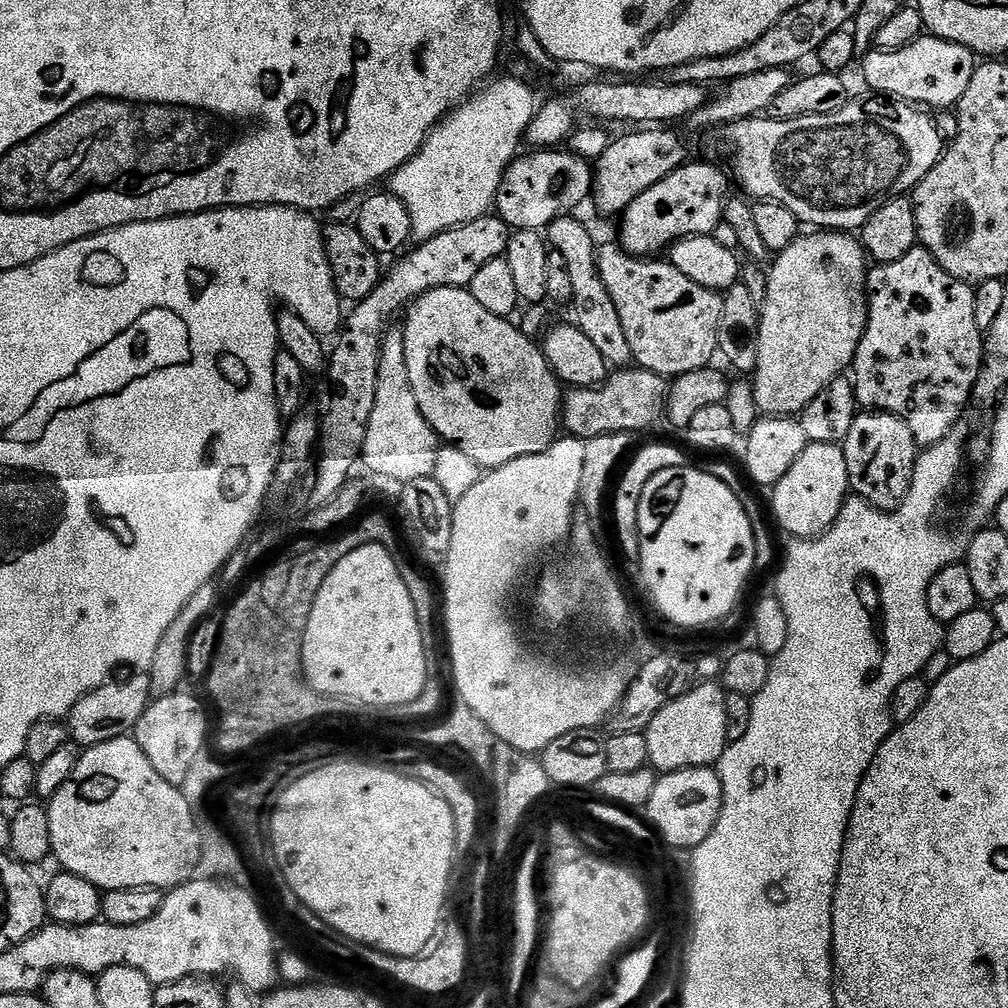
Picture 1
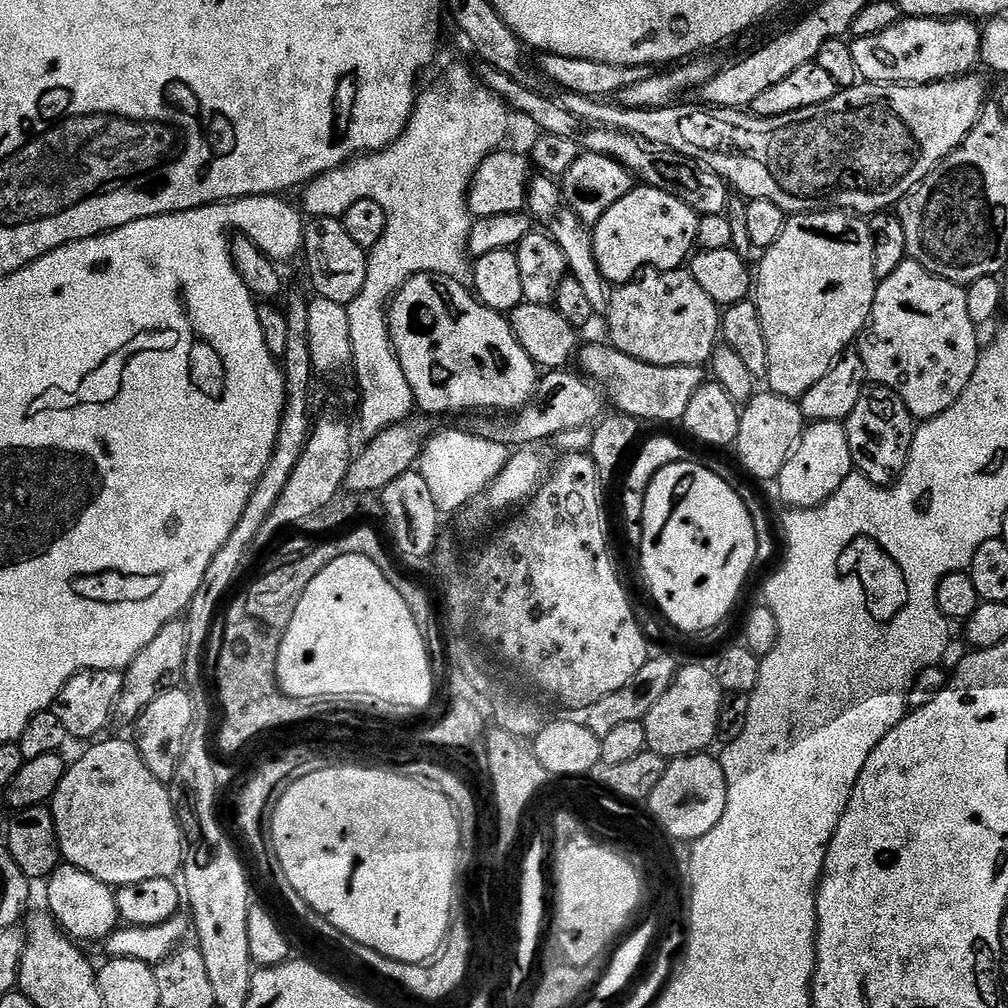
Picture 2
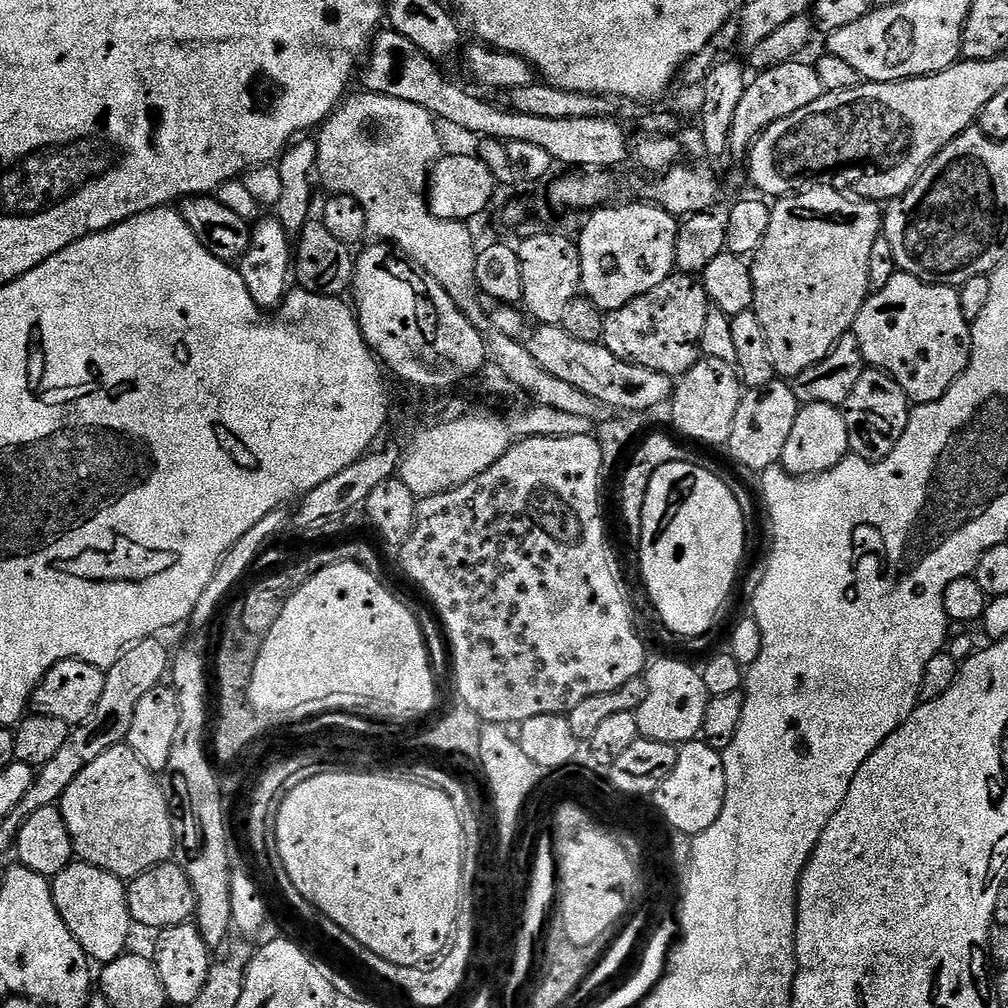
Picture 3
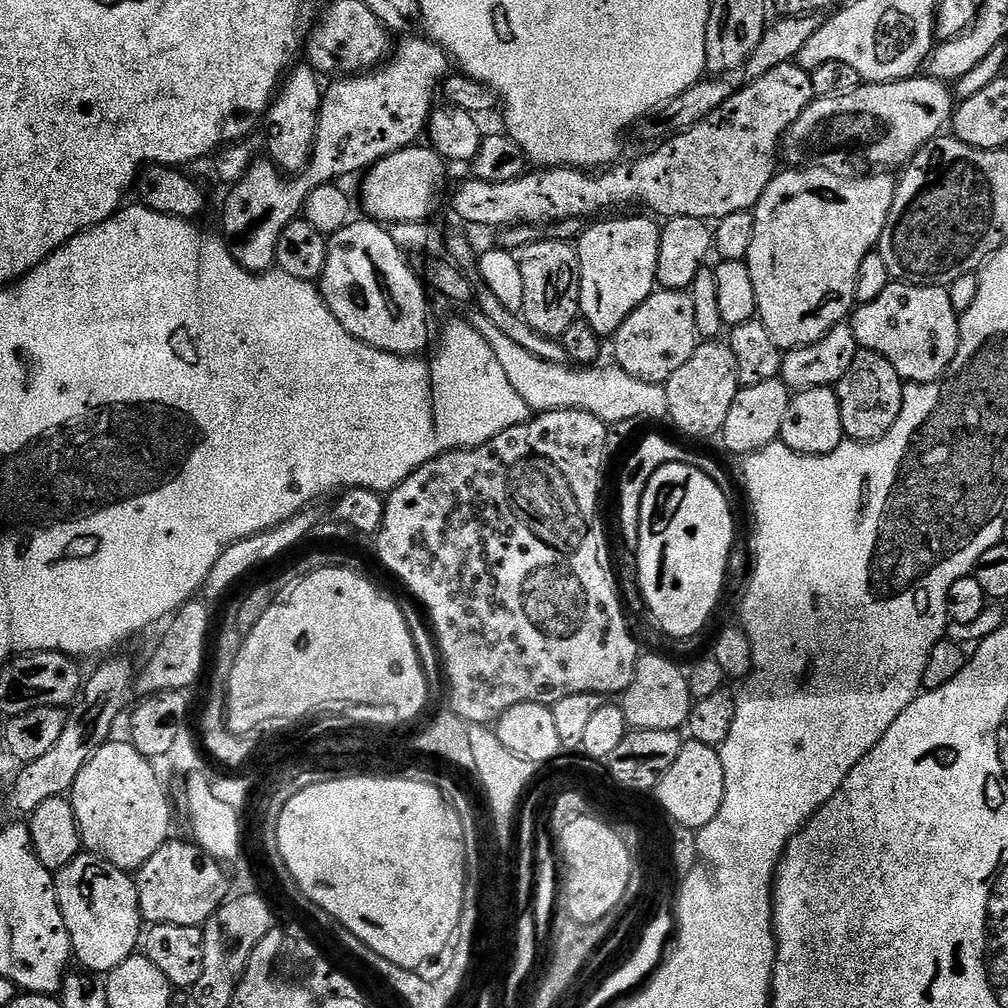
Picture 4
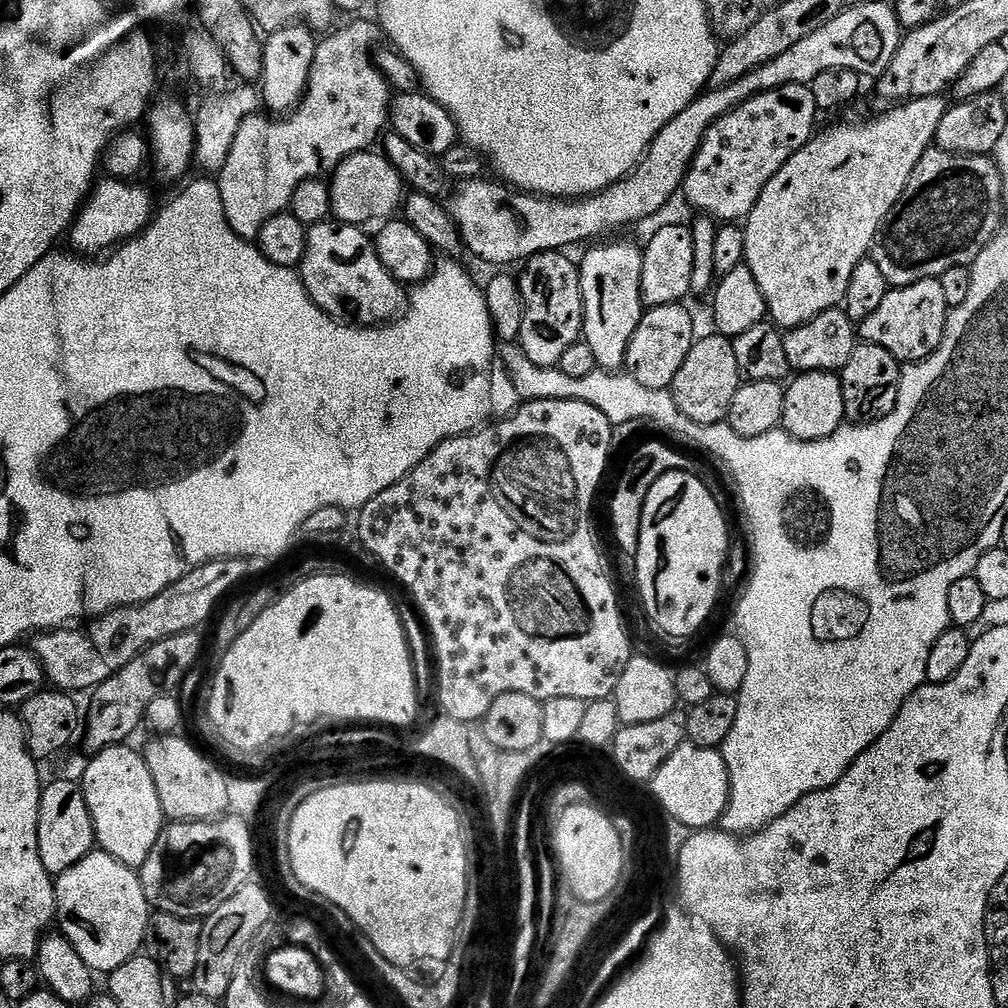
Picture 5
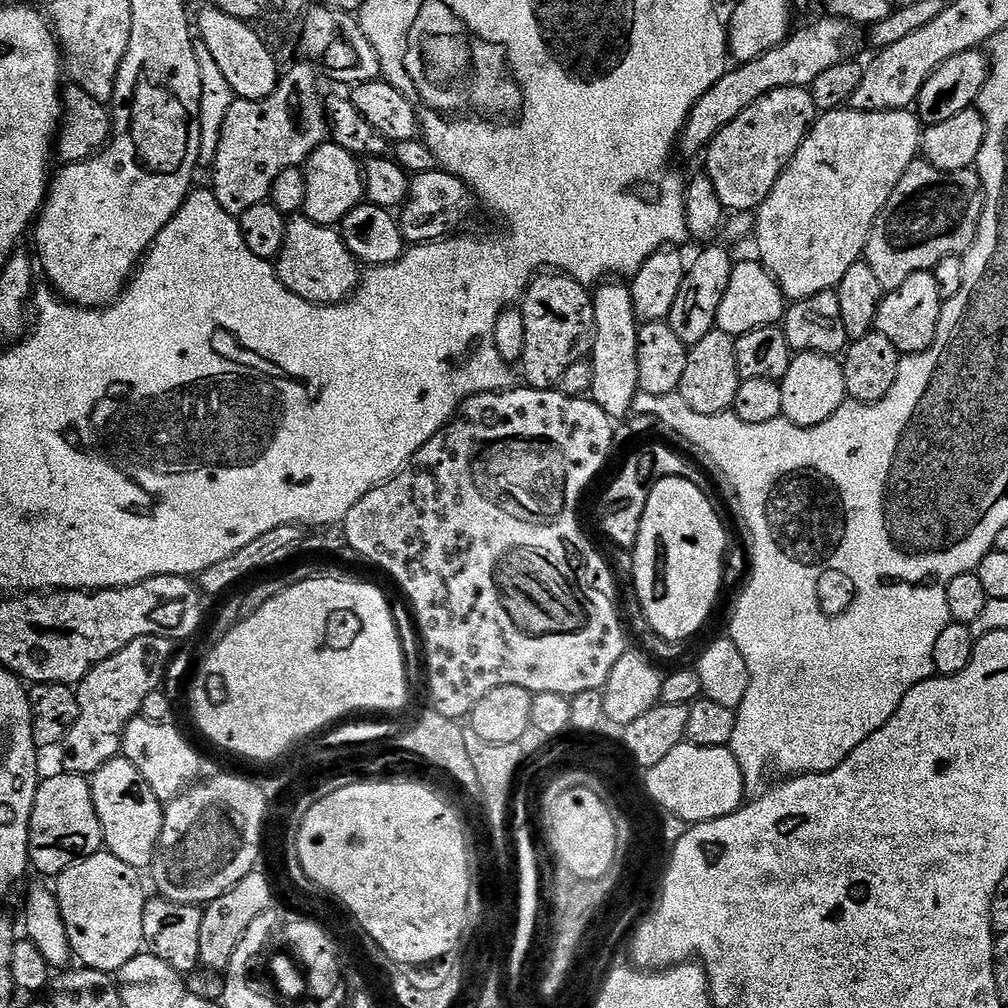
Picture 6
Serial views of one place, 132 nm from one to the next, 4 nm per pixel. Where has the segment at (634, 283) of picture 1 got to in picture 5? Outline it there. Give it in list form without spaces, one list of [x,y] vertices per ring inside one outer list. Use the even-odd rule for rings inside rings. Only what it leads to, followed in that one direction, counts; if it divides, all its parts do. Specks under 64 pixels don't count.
[[[679,303],[648,308],[638,322],[638,330],[634,330],[634,338],[630,338],[624,368],[627,375],[638,378],[638,382],[649,390],[671,389],[682,362],[686,362],[686,357],[697,342],[696,320],[691,310],[684,307],[688,306]]]

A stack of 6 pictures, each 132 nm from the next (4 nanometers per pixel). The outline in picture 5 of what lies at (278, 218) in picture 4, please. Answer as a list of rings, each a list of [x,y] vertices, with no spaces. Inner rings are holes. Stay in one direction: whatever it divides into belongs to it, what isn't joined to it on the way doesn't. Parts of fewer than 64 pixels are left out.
[[[360,20],[341,32],[336,31],[331,31],[317,43],[308,89],[297,108],[283,118],[273,118],[268,114],[248,116],[238,128],[229,158],[218,173],[218,183],[222,190],[222,210],[226,210],[226,222],[230,222],[230,230],[243,240],[255,241],[262,226],[266,226],[274,214],[289,211],[294,190],[298,190],[302,182],[327,177],[346,158],[369,151],[375,145],[372,143],[376,139],[377,143],[389,127],[394,92],[372,57],[377,47],[375,44],[382,40],[379,23]]]

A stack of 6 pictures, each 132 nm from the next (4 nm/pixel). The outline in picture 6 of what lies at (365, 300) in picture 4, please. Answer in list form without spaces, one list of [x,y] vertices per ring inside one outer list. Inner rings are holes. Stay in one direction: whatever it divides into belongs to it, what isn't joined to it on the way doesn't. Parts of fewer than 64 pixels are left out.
[[[303,214],[289,219],[286,242],[274,263],[280,281],[311,304],[343,304],[362,279],[361,265],[350,254],[339,231],[335,227],[318,226]]]

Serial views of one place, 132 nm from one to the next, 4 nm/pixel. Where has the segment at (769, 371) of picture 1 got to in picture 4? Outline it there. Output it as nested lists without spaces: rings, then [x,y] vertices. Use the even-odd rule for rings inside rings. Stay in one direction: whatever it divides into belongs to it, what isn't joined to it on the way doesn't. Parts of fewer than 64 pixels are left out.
[[[796,166],[792,172],[777,171],[776,177],[766,186],[762,198],[758,198],[756,207],[752,212],[754,218],[754,239],[750,242],[750,250],[746,257],[746,263],[750,270],[750,278],[754,282],[754,294],[758,298],[756,307],[758,319],[770,330],[770,338],[782,350],[794,348],[805,348],[814,342],[818,342],[834,326],[845,323],[849,319],[850,313],[857,307],[854,286],[858,278],[858,266],[862,266],[862,258],[870,254],[880,243],[880,235],[886,226],[886,218],[890,214],[890,206],[894,202],[897,181],[892,180],[888,174],[872,174],[876,176],[864,176],[861,180],[847,180],[844,176],[839,176],[836,172],[831,172],[828,166]]]

